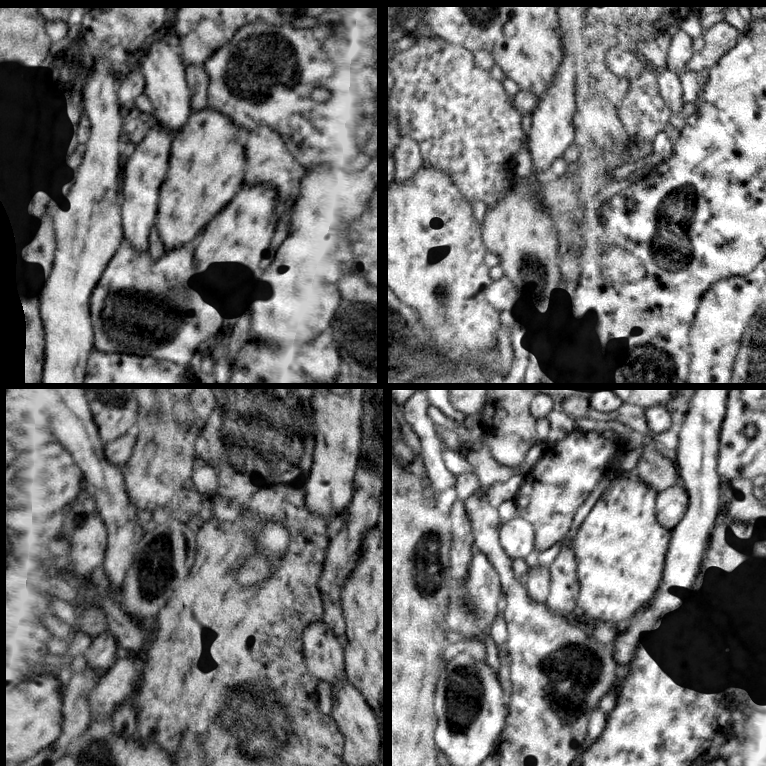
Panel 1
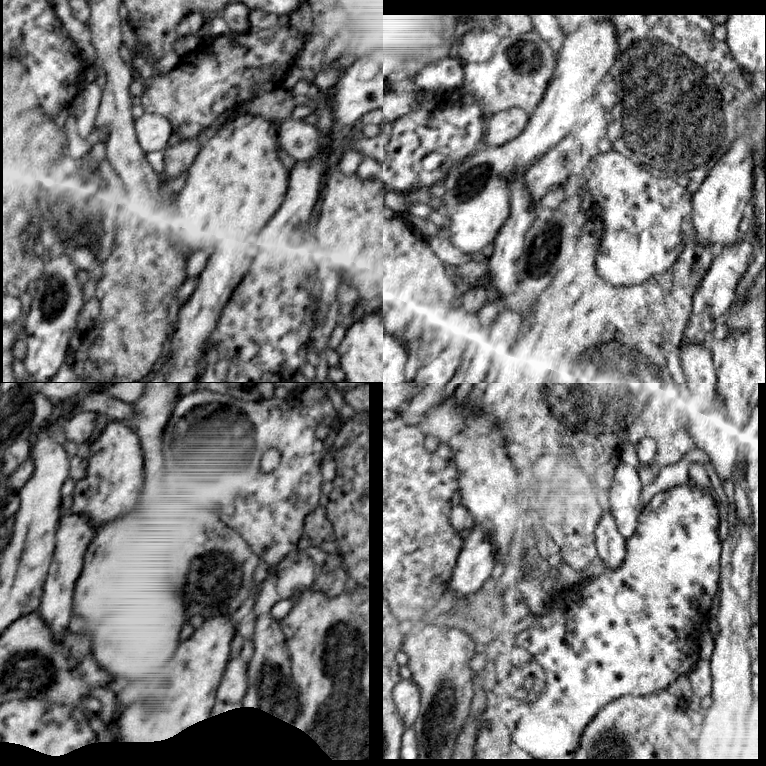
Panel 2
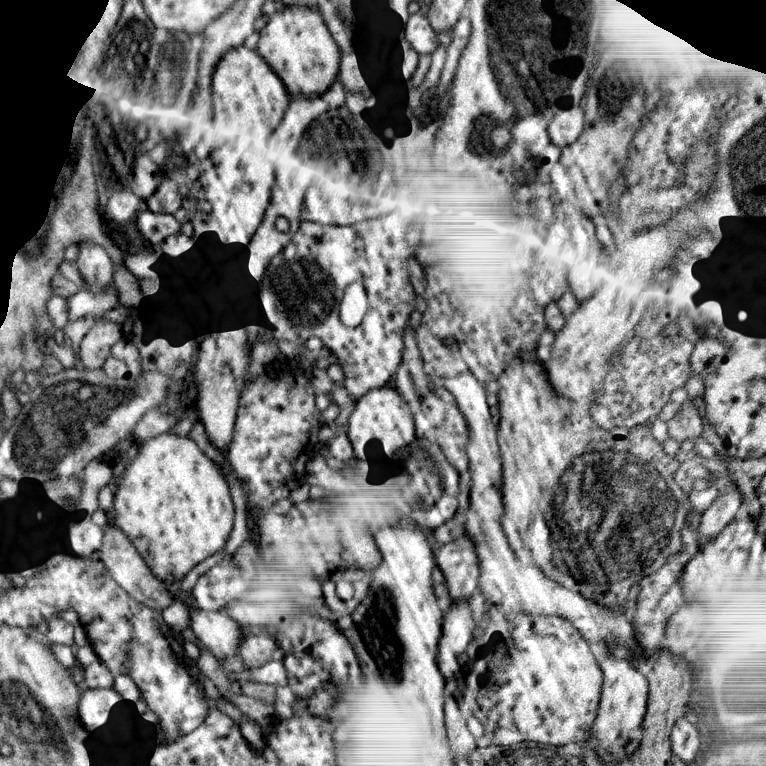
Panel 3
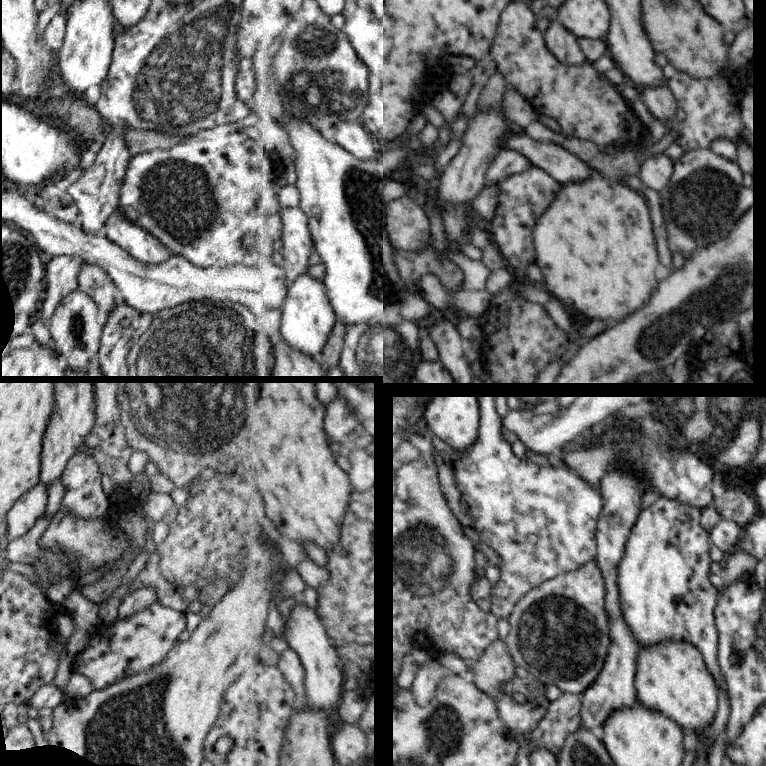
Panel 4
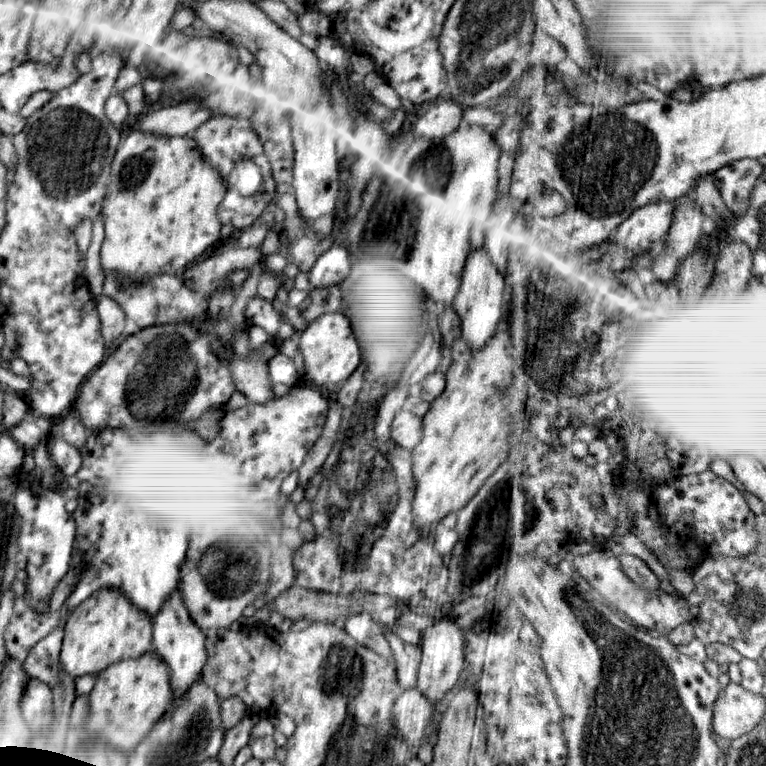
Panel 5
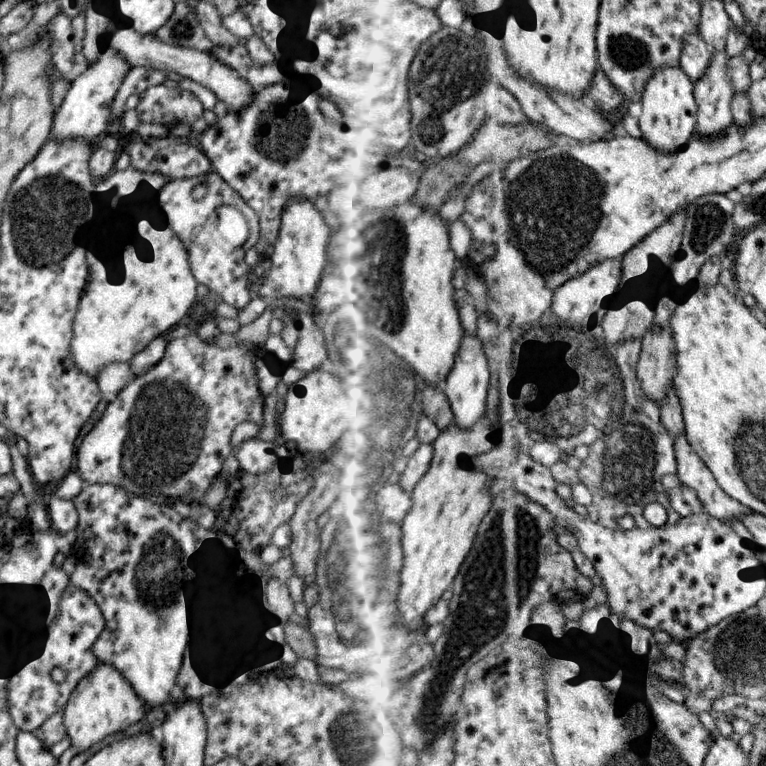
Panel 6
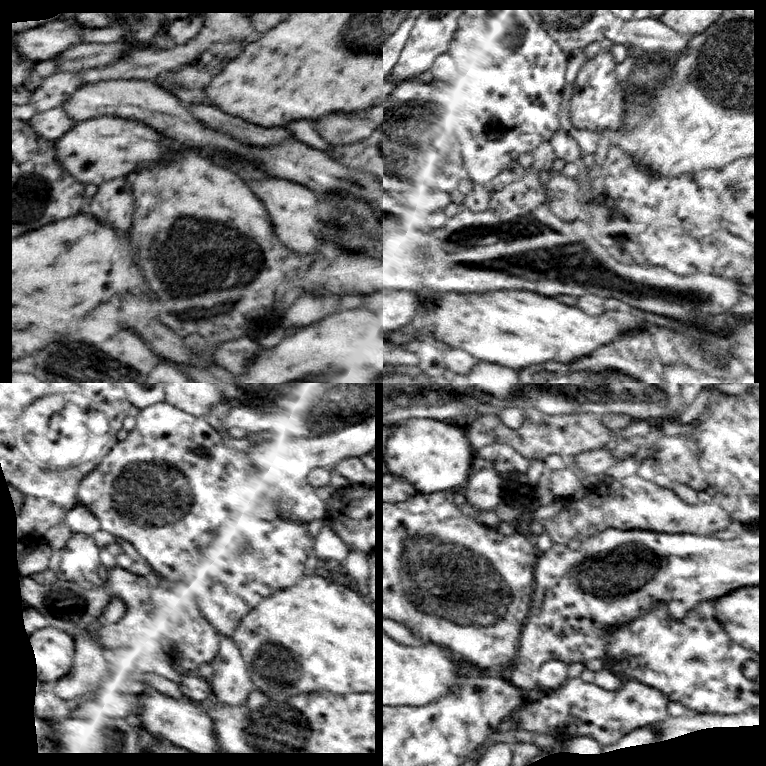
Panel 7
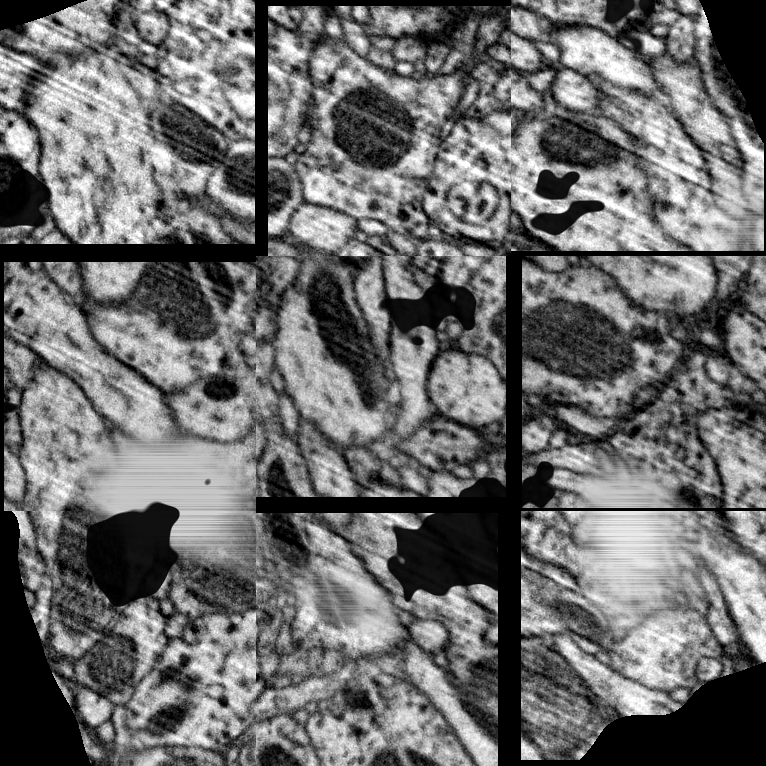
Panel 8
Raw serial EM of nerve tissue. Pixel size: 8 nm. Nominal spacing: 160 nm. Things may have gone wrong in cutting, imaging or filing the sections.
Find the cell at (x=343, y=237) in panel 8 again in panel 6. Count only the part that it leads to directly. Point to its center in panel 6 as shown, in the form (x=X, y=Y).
(x=383, y=189)

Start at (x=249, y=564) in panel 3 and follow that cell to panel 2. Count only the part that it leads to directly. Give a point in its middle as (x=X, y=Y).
(x=300, y=140)

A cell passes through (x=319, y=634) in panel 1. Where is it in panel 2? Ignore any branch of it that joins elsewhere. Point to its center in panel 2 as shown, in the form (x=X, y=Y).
(x=696, y=360)

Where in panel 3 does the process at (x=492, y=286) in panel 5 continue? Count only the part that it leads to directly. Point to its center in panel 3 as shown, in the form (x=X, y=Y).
(x=460, y=564)

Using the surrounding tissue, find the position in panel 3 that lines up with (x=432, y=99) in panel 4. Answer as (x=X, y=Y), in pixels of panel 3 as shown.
(x=271, y=694)

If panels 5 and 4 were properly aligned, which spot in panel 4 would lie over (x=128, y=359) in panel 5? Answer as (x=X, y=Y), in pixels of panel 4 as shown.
(x=659, y=430)

